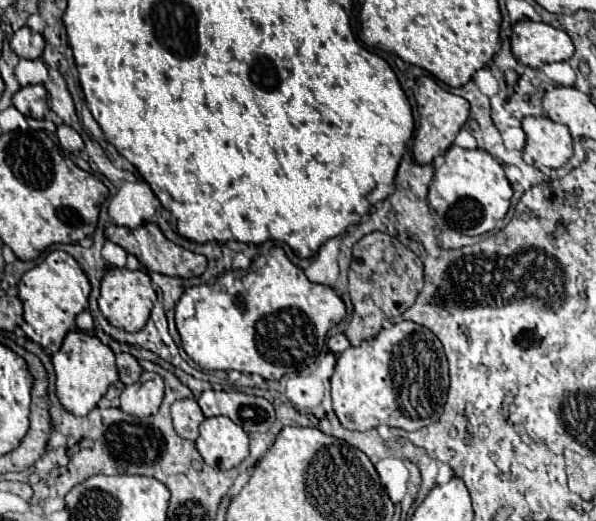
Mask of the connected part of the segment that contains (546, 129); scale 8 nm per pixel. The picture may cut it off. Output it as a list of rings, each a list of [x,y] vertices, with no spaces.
[[[546,116],[524,118],[526,146],[522,150],[524,162],[536,168],[562,168],[572,156],[572,138],[564,124],[556,124]]]

